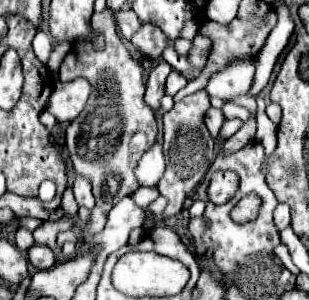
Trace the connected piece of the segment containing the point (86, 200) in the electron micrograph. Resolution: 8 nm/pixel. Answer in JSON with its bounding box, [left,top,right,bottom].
[74,177,94,209]

